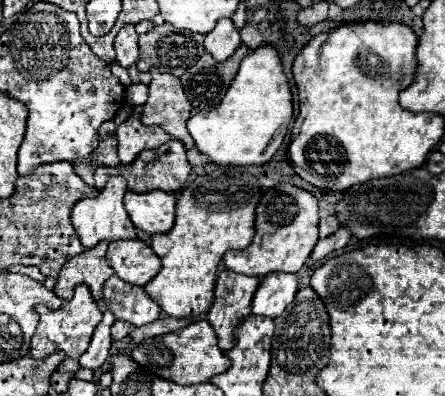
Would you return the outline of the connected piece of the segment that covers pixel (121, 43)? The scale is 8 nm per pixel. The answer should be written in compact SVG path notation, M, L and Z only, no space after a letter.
M124 24L122 30L116 34L114 48L116 48L116 62L120 62L120 66L128 68L138 62L138 34L132 24Z

